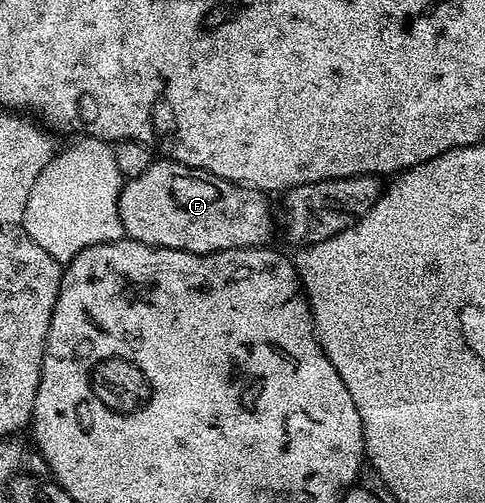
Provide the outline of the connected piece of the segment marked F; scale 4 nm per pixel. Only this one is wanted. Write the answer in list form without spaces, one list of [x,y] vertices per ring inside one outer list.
[[[156,159],[146,171],[123,182],[118,211],[125,234],[133,241],[141,241],[163,249],[181,249],[191,253],[220,253],[224,249],[260,247],[272,233],[272,209],[263,192],[241,187],[207,169],[195,169],[181,161]]]

